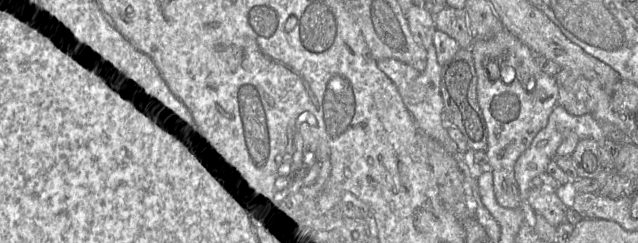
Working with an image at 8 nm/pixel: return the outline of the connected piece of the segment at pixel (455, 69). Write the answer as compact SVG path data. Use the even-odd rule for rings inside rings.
M461 48L446 64L440 74L440 92L443 99L443 126L456 126L463 134L466 144L473 151L486 151L487 126L477 100L477 75L470 49Z

